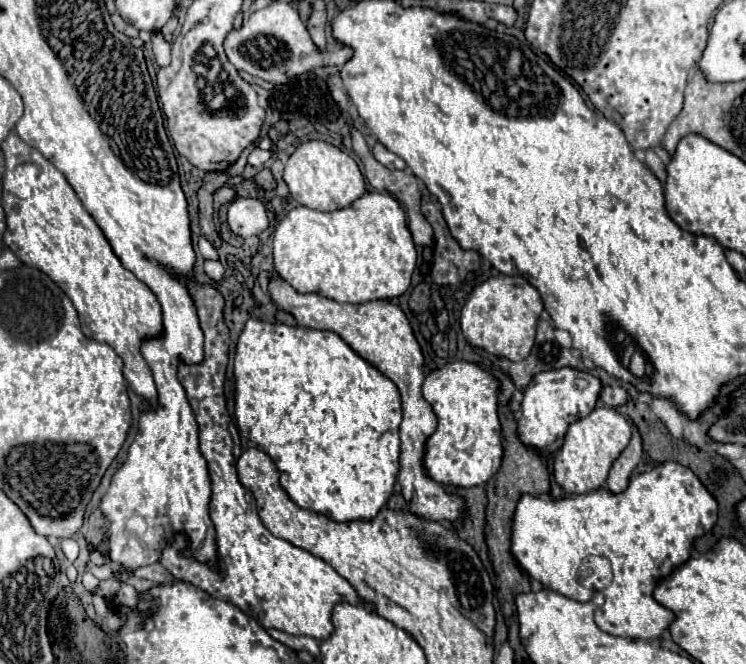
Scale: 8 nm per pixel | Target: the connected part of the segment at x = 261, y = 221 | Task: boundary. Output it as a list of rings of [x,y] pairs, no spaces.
[[[239,197],[229,207],[229,227],[241,237],[253,237],[269,229],[269,217],[263,197]]]

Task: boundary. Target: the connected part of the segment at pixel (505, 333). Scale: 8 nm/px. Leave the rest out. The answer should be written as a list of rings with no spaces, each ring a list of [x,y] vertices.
[[[497,275],[471,291],[461,309],[461,329],[471,347],[485,349],[509,361],[523,361],[534,346],[537,322],[543,310],[539,292],[523,277]]]

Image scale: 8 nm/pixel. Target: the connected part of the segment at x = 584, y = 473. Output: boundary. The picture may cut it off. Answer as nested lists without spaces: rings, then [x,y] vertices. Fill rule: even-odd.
[[[611,407],[595,409],[589,417],[569,425],[565,443],[555,455],[555,481],[571,495],[591,493],[605,485],[613,461],[621,455],[631,439],[631,421]]]

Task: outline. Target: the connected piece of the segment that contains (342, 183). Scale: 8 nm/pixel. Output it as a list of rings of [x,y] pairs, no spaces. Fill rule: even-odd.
[[[313,139],[301,143],[295,153],[289,157],[285,165],[285,183],[289,185],[291,197],[305,207],[311,207],[315,211],[337,211],[349,207],[355,199],[359,199],[365,193],[365,179],[347,153],[337,149],[331,143]]]

